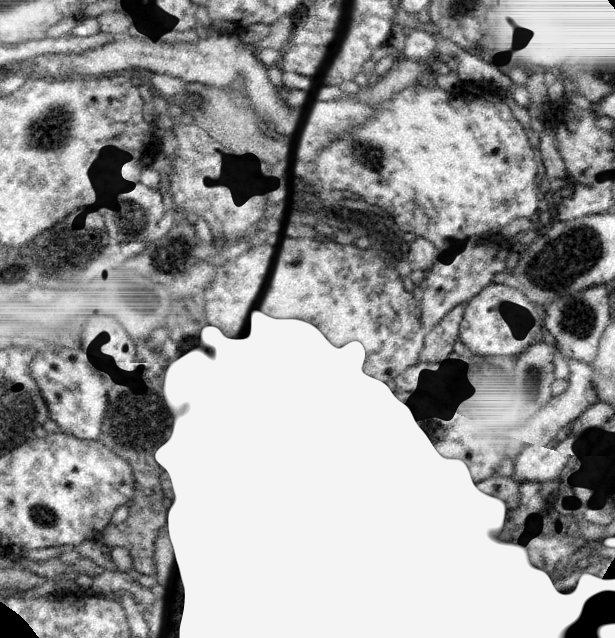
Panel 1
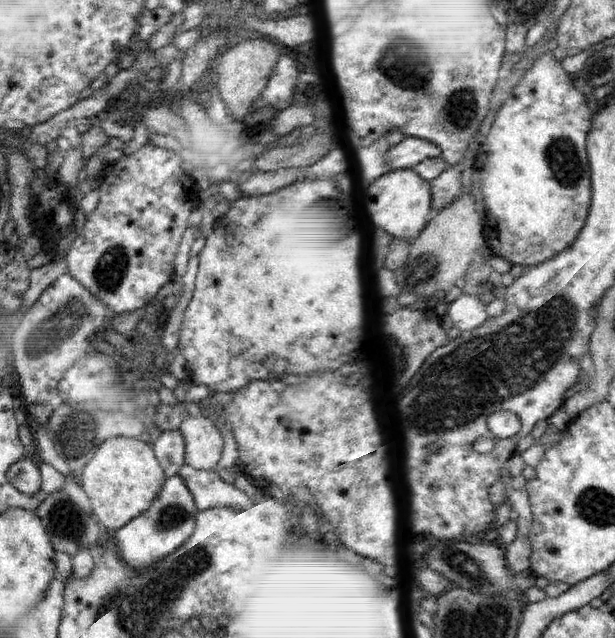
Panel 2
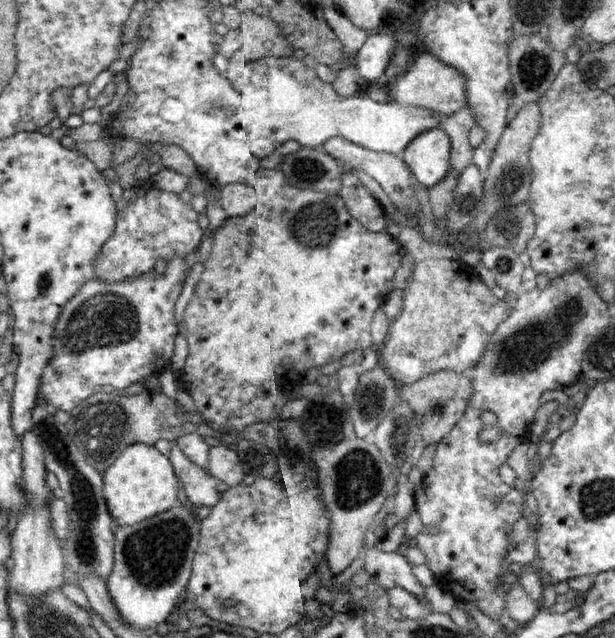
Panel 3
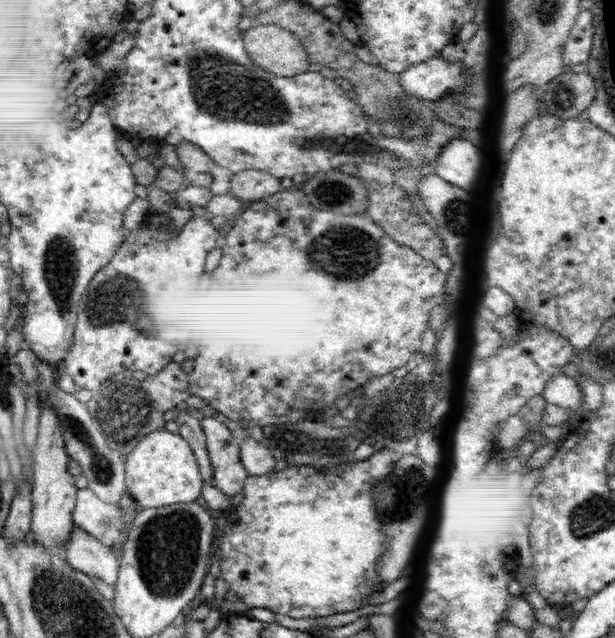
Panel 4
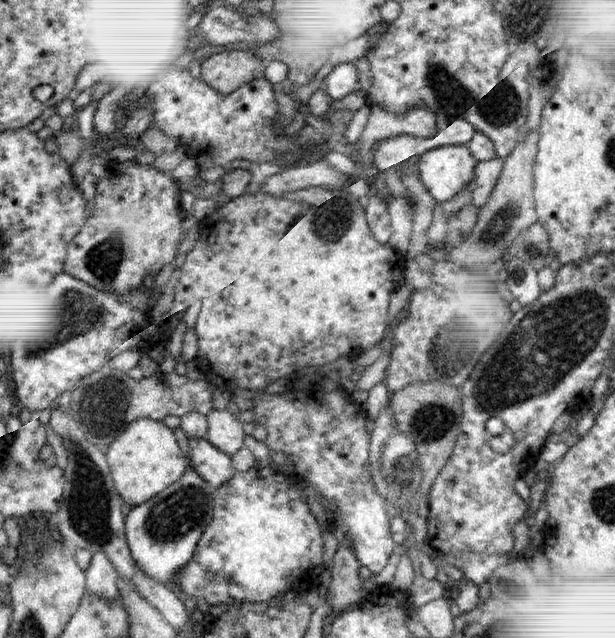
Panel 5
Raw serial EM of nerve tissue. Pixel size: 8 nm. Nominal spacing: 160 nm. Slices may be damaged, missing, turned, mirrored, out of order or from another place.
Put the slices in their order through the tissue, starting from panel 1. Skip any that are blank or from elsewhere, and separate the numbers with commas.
1, 4, 3, 5, 2

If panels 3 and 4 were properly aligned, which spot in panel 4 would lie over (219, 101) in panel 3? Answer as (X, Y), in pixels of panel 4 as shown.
(233, 86)

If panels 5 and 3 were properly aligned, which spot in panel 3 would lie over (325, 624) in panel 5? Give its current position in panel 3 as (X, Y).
(310, 617)

